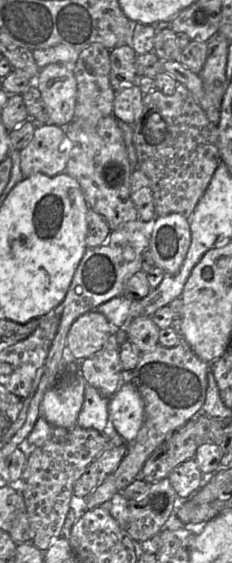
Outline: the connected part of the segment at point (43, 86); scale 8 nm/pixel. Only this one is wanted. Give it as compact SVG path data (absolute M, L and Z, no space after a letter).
M60 63L41 68L34 80L41 93L49 124L66 126L74 119L77 84L74 69Z

